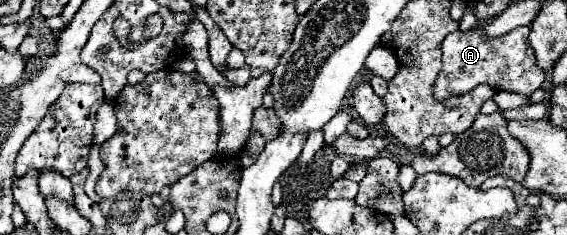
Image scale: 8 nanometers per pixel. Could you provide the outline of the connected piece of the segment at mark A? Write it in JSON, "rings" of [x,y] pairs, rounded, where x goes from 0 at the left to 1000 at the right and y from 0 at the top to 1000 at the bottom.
{"rings":[[[845,115],[831,132],[799,132],[781,174],[781,294],[767,336],[764,413],[771,430],[785,430],[788,413],[827,396],[848,353],[866,362],[877,387],[891,379],[933,413],[961,345],[958,294],[951,294],[944,268],[944,226],[929,166],[933,140],[933,115],[905,123],[887,157],[848,149]]]}

